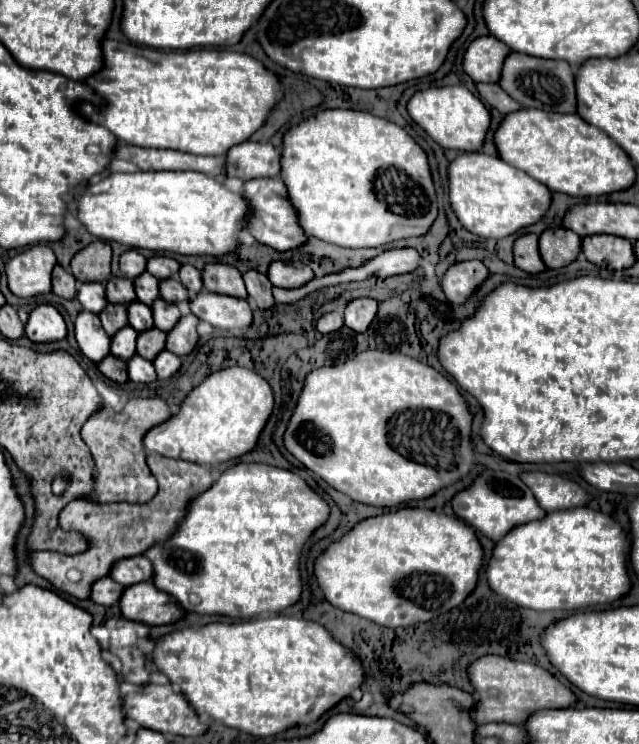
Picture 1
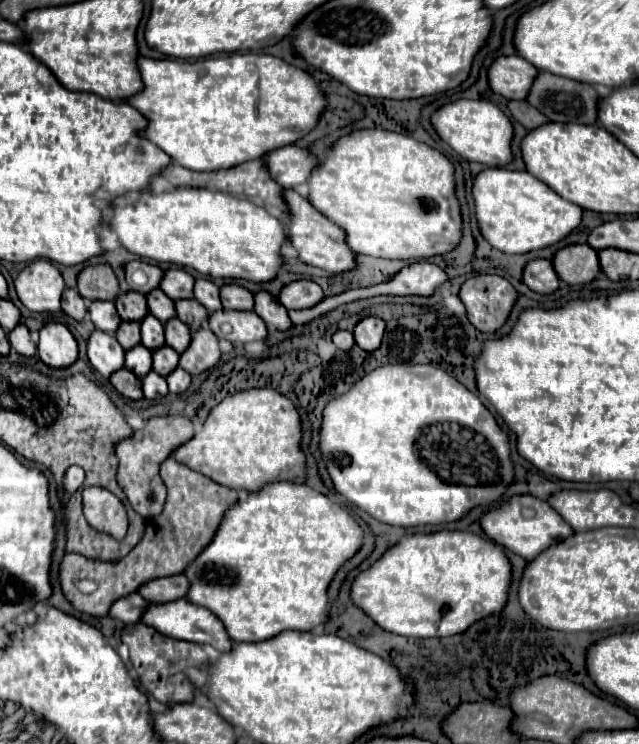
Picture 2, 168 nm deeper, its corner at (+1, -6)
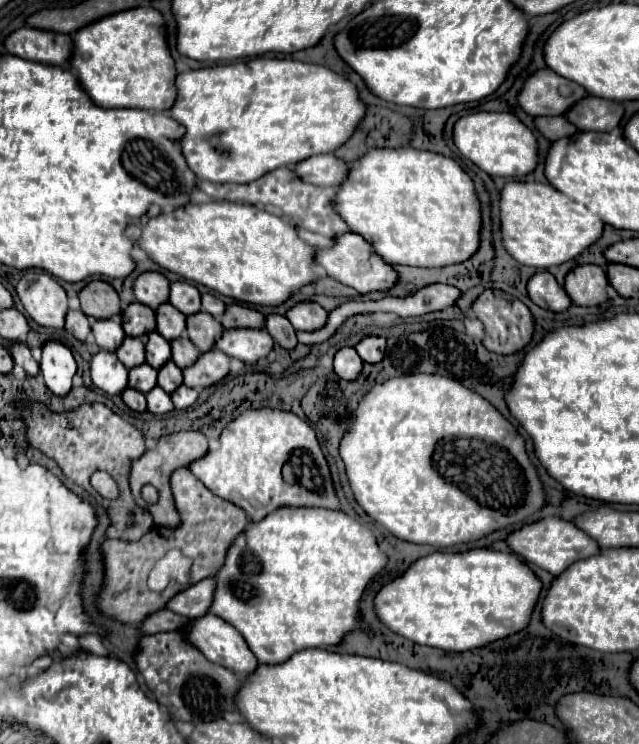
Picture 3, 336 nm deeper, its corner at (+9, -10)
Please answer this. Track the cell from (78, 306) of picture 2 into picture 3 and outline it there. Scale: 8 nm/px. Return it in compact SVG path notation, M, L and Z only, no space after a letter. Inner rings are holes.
M70 309L68 315L66 315L64 329L66 329L68 333L72 333L76 339L84 341L86 335L90 333L90 321L88 321L88 317L86 317L80 309Z

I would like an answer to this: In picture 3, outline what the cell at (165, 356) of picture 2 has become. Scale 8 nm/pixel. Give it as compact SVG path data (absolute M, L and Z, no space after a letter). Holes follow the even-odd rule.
M168 361L158 371L158 387L162 387L166 393L172 393L178 385L182 385L182 371L176 367L176 363Z

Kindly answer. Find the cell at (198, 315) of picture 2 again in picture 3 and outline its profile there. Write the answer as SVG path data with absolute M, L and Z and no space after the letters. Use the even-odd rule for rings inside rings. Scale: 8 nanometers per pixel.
M200 311L196 315L186 317L186 333L188 333L190 341L194 343L194 347L202 353L202 351L212 349L214 339L220 337L220 333L222 333L222 325L212 315Z

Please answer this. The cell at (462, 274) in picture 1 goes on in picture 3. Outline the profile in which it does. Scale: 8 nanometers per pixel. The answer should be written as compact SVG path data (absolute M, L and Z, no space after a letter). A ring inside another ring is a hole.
M486 289L472 303L472 311L484 325L482 341L484 341L484 347L488 351L508 355L508 353L514 353L514 351L522 349L532 337L532 331L534 331L532 313L528 311L528 307L522 301L518 301L510 293L504 293L500 289Z

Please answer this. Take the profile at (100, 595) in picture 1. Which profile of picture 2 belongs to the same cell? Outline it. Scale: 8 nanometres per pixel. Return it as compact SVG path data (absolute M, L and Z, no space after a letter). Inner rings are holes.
M134 593L124 599L118 599L116 605L112 605L110 617L120 619L124 623L140 623L142 615L146 613L148 607L150 607L150 603L144 597L140 597L140 593Z

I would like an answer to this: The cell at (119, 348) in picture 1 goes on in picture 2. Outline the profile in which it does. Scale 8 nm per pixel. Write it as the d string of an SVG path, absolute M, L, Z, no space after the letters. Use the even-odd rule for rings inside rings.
M144 345L126 351L126 369L138 375L140 379L146 377L152 371L152 351L148 351Z

